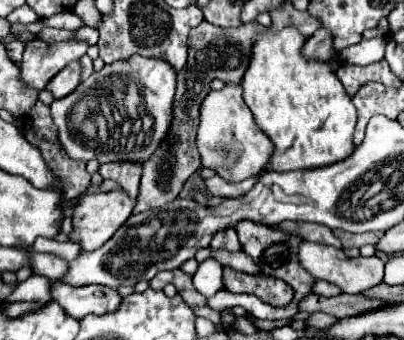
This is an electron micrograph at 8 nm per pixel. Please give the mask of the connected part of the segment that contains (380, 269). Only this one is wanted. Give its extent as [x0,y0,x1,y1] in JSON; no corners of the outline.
[300,240,384,294]

